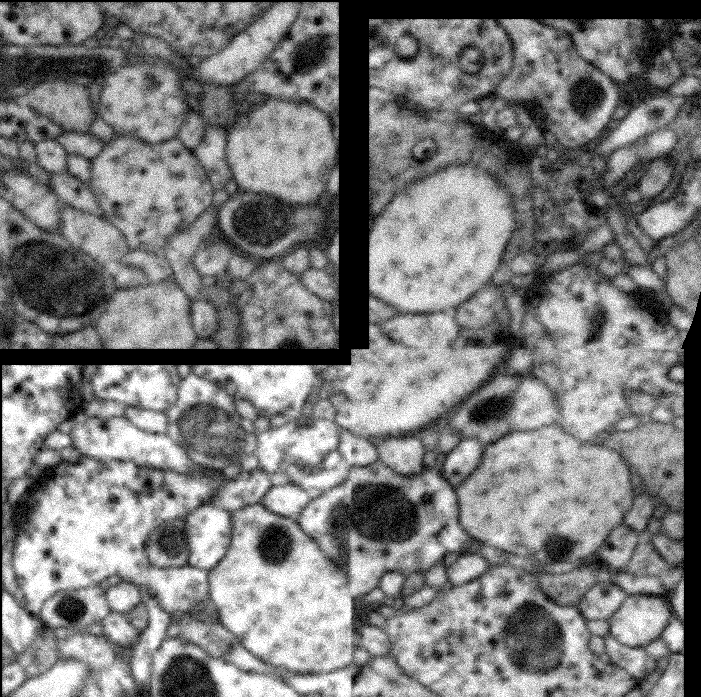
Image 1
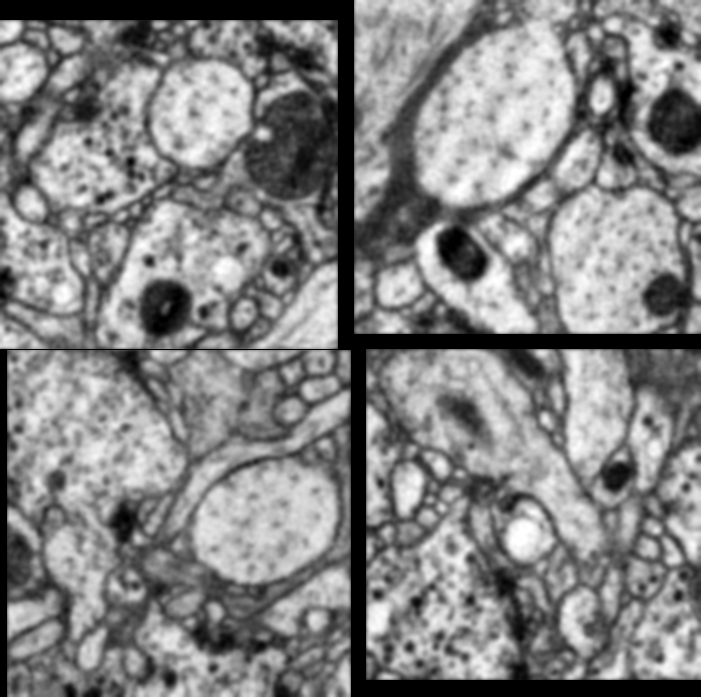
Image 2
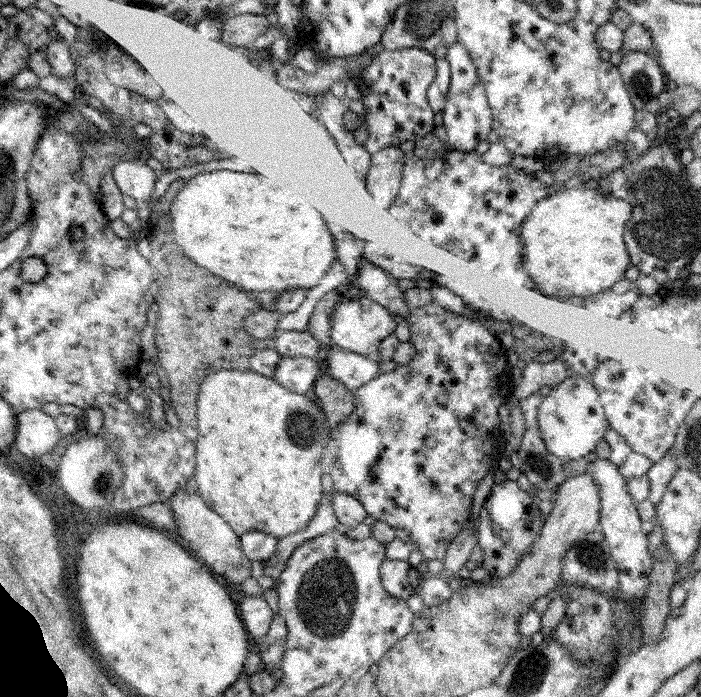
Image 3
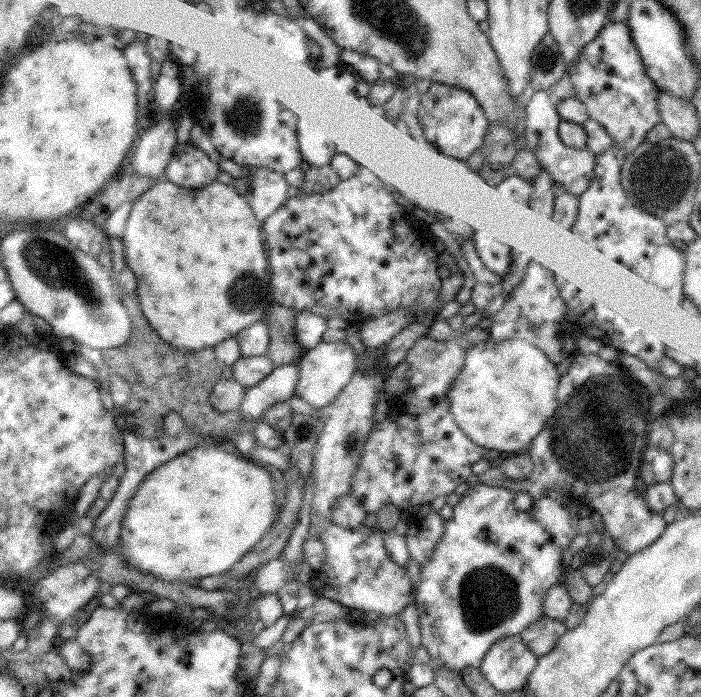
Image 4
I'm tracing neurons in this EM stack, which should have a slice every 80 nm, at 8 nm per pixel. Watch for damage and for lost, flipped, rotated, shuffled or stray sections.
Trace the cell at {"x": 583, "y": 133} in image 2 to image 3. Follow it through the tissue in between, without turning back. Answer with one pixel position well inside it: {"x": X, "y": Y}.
{"x": 209, "y": 534}

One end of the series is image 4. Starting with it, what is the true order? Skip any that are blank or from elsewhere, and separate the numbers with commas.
4, 2, 3, 1

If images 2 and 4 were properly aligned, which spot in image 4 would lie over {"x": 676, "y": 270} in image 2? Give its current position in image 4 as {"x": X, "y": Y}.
{"x": 256, "y": 265}

